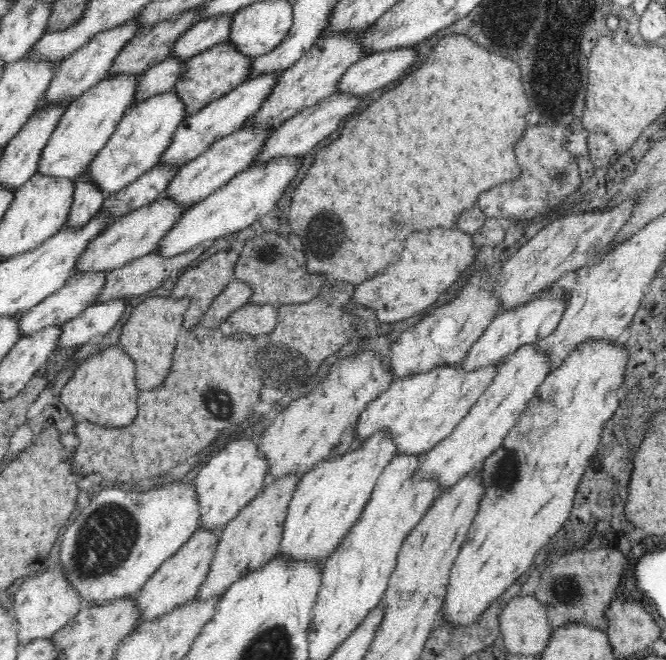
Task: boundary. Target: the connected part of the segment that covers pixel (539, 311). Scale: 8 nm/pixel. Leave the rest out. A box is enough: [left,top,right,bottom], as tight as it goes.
[464,288,568,371]

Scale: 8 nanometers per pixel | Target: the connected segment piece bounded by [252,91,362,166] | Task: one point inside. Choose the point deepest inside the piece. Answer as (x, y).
(294, 138)

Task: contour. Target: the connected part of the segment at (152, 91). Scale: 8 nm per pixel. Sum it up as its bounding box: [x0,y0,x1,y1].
[133,56,184,105]

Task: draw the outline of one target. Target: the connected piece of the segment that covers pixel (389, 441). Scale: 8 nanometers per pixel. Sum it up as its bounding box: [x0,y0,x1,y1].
[278,430,396,563]

